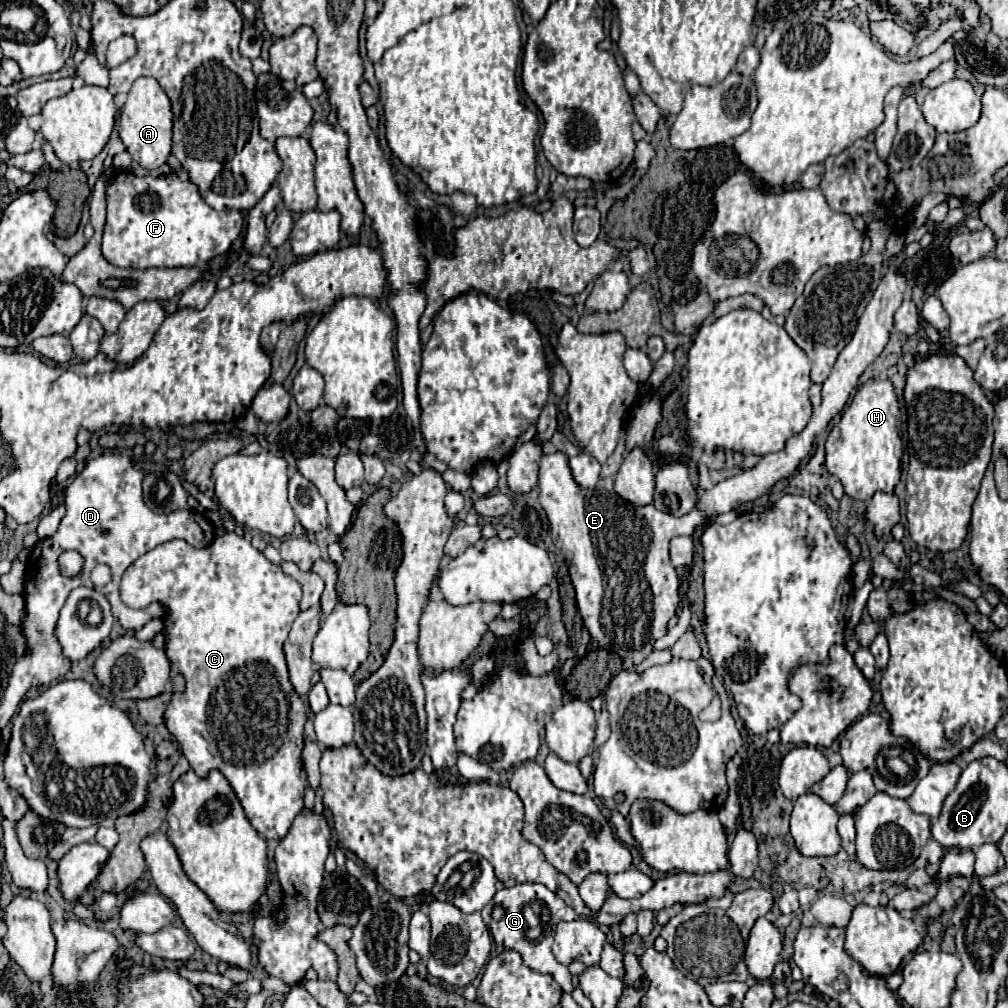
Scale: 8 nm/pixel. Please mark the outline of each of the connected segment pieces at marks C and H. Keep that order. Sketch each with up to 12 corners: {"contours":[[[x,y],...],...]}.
{"contours":[[[240,534],[124,572],[184,692],[164,722],[256,832],[304,808],[302,586]],[[870,378],[828,436],[850,498],[899,483],[894,384]]]}

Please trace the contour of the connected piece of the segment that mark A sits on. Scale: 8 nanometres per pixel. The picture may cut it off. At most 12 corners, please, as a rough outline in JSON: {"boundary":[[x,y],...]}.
{"boundary":[[154,78],[132,84],[118,134],[132,160],[160,168],[172,106]]}

